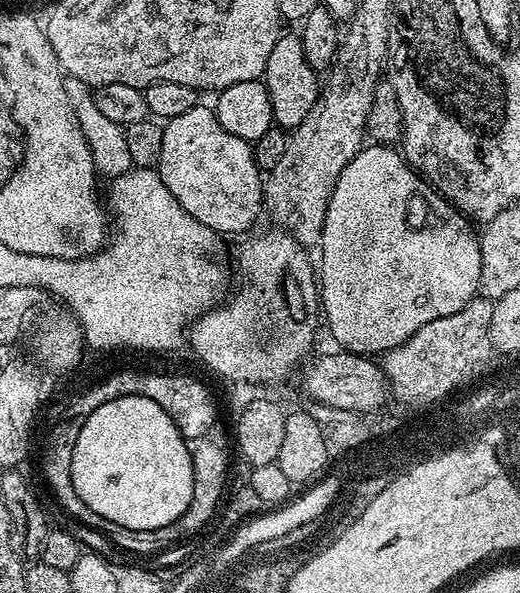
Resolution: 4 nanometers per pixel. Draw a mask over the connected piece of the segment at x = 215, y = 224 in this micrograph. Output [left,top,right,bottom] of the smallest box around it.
[157,104,265,236]

